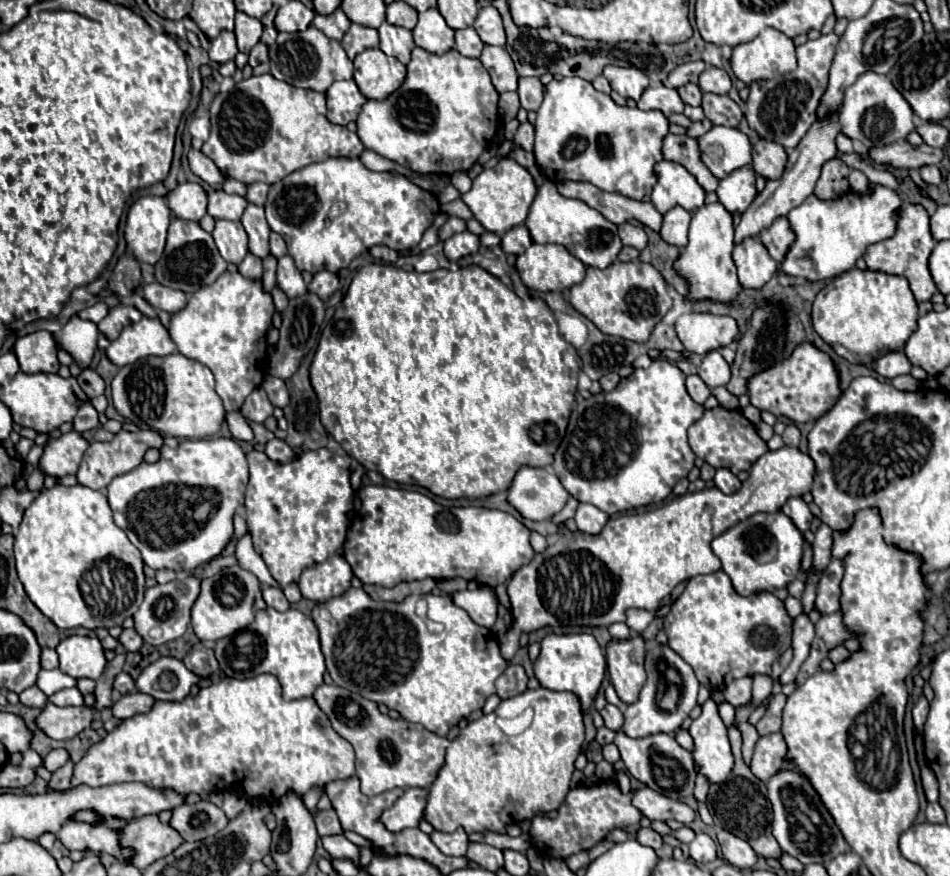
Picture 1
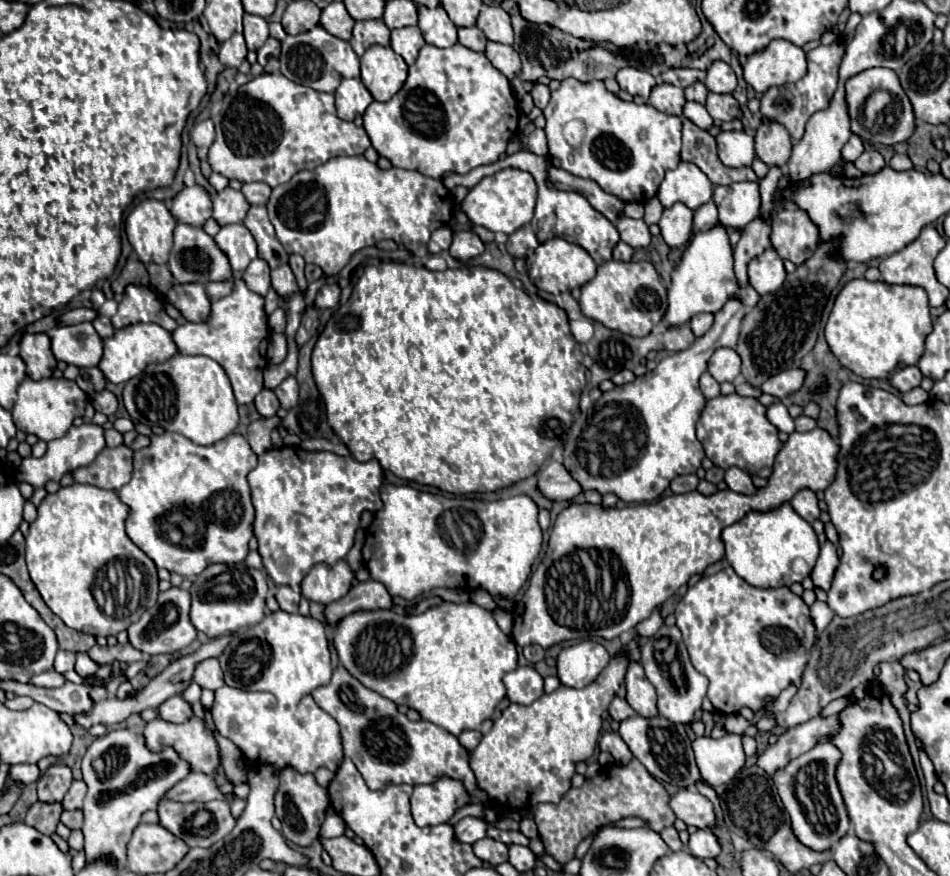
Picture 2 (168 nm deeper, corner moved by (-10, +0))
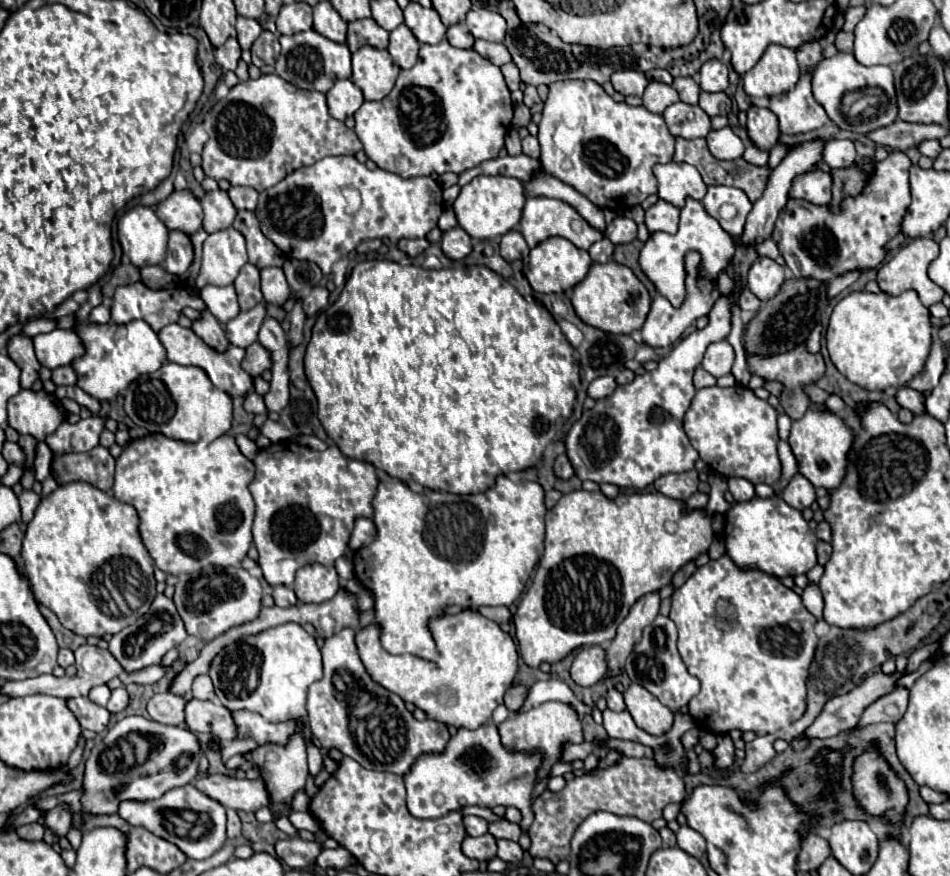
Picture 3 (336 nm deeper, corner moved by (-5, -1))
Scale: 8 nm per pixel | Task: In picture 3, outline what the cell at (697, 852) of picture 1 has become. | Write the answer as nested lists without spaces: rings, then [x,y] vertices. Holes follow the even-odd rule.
[[[683,825],[679,831],[677,831],[677,845],[689,853],[691,857],[701,857],[705,853],[705,839],[691,827]]]

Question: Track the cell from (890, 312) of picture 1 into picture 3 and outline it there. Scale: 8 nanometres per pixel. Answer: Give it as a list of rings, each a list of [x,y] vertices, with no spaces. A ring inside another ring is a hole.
[[[853,291],[843,297],[829,319],[827,349],[833,365],[849,381],[869,391],[907,385],[921,369],[929,355],[933,327],[929,309],[923,307],[915,291],[901,295]]]

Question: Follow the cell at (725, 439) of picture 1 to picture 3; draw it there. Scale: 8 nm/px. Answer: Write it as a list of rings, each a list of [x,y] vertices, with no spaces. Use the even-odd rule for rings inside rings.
[[[747,387],[699,389],[685,415],[685,433],[699,451],[699,457],[727,479],[743,477],[753,485],[765,483],[773,487],[781,477],[777,455],[777,411],[767,401],[755,397]]]

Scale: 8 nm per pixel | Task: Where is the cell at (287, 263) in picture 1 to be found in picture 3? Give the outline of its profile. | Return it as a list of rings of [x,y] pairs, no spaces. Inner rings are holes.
[[[277,267],[261,269],[261,291],[263,291],[265,303],[283,305],[291,297],[291,289],[287,285],[283,269],[277,269]]]

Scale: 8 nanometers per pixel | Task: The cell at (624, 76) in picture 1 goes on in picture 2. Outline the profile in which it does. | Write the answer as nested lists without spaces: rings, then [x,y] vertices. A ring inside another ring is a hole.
[[[622,68],[616,74],[616,80],[618,80],[618,84],[620,84],[622,90],[630,92],[632,96],[638,94],[642,98],[648,98],[650,92],[652,92],[652,88],[658,84],[654,76],[650,76],[644,70],[638,70],[638,68]]]

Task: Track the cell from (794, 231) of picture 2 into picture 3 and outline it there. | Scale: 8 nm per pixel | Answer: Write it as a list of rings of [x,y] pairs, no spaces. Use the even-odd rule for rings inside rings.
[[[889,153],[885,161],[877,163],[859,197],[843,201],[839,215],[831,213],[829,207],[815,207],[807,201],[789,199],[775,221],[771,239],[777,243],[793,275],[831,281],[835,275],[855,267],[877,267],[885,257],[883,245],[899,233],[899,223],[911,203],[907,183],[909,167],[911,161],[905,153]]]

